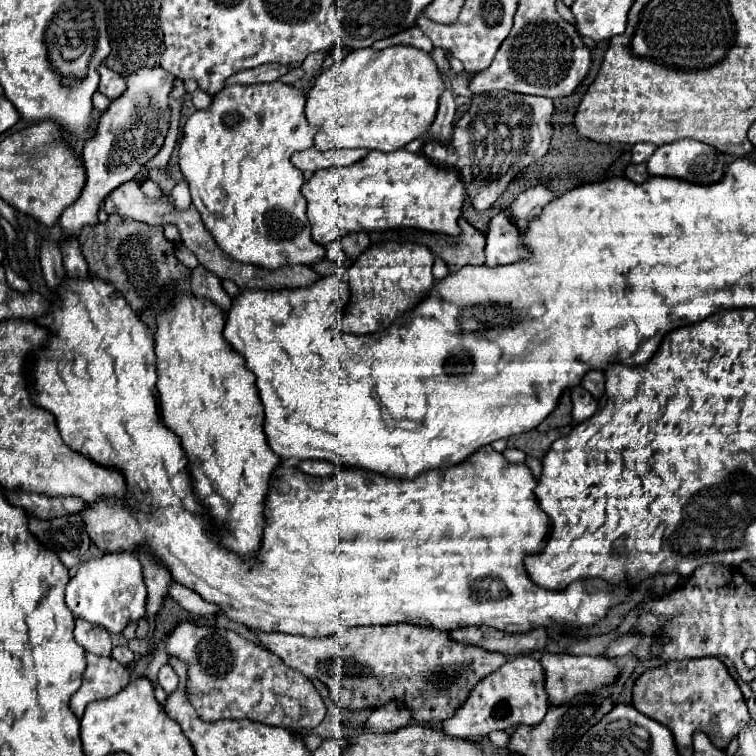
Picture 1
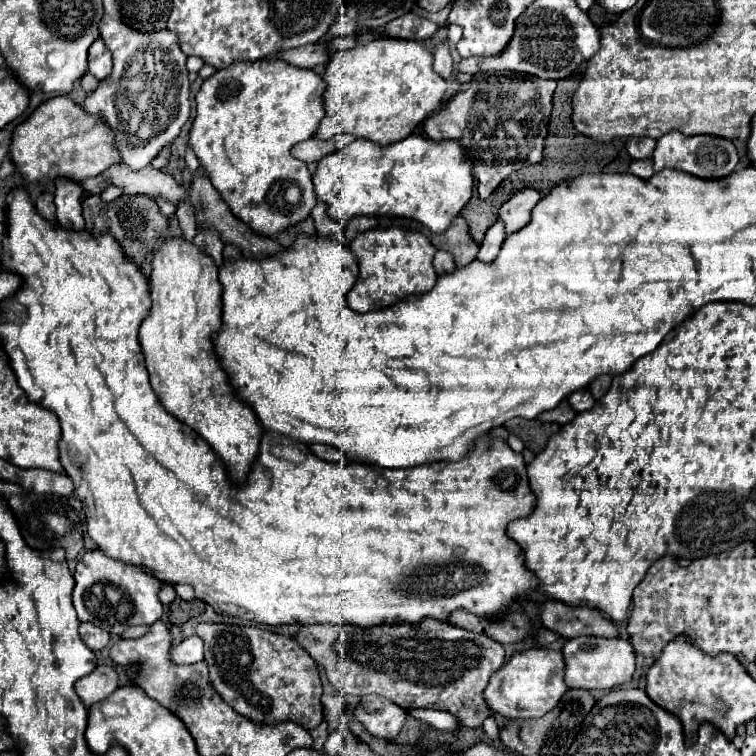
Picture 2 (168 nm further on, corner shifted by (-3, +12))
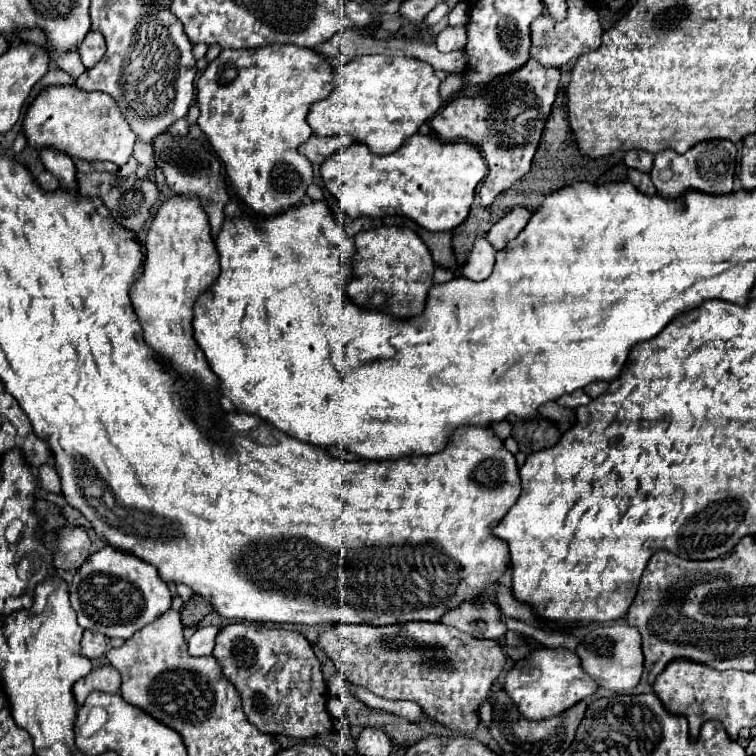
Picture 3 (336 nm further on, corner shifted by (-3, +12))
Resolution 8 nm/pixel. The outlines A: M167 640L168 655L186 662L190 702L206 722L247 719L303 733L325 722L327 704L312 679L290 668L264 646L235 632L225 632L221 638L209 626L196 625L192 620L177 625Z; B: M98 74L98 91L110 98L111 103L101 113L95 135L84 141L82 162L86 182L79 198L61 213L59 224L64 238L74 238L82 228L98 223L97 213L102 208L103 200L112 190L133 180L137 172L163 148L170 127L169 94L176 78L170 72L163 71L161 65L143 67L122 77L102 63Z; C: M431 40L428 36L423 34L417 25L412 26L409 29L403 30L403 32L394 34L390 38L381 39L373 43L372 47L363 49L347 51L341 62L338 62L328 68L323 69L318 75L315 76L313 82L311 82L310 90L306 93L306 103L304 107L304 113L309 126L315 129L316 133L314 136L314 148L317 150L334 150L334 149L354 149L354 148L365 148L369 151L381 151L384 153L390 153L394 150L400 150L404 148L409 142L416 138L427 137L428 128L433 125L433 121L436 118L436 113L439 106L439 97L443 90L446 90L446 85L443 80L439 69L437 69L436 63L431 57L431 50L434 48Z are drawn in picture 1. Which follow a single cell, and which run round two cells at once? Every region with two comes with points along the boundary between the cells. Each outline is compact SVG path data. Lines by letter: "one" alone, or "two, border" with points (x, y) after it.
A: one
B: two, border (125, 77), (125, 88), (122, 94), (111, 100)
C: two, border (371, 47), (382, 49), (389, 45), (406, 44), (430, 53)

